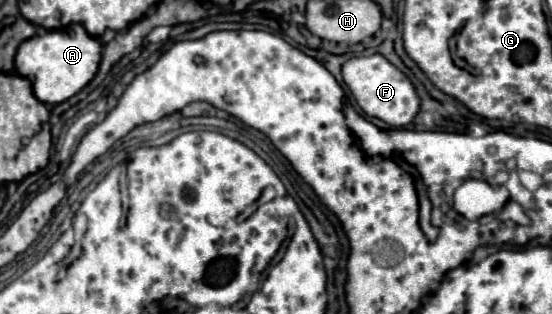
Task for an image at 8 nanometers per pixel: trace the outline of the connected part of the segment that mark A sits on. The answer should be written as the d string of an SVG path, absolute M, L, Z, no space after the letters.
M70 24L62 30L48 30L24 40L16 52L16 72L32 82L38 100L60 104L80 92L98 72L102 60L102 46L94 40L82 24Z

